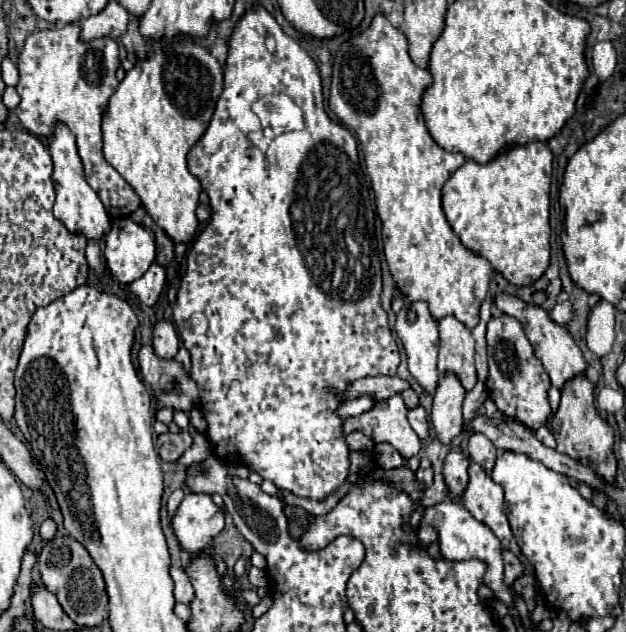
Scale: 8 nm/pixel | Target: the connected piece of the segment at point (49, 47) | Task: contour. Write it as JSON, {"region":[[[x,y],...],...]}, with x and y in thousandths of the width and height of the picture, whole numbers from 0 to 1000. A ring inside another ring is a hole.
{"region":[[[105,38],[96,44],[58,47],[42,60],[38,76],[29,89],[32,130],[26,136],[35,155],[26,171],[26,184],[48,212],[80,218],[80,212],[86,209],[86,193],[96,190],[121,215],[137,288],[157,307],[173,342],[179,345],[208,342],[224,326],[224,313],[211,301],[211,294],[163,247],[160,190],[173,155],[188,139],[188,104],[192,95],[185,63],[179,63],[176,57],[163,57],[144,66],[131,66],[128,41]]]}

